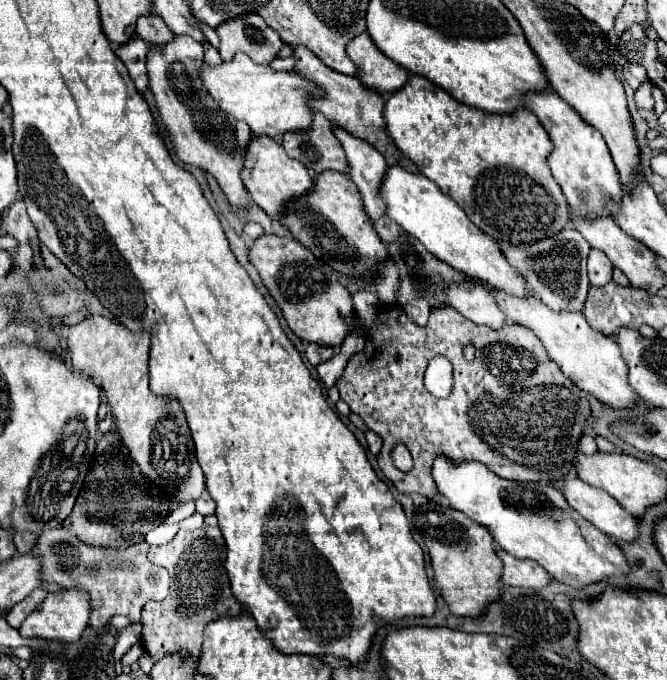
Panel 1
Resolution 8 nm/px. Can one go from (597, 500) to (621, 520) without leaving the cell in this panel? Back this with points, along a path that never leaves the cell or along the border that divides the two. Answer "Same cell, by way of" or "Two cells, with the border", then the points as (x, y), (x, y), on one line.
Same cell, by way of (606, 513)

